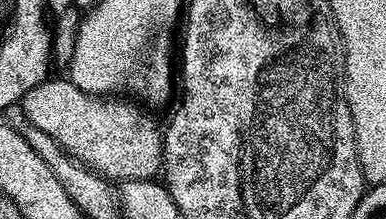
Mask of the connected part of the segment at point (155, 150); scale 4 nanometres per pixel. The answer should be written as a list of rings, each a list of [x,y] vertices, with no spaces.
[[[49,78],[34,86],[34,90],[26,90],[19,105],[31,125],[50,134],[66,154],[93,172],[112,182],[150,180],[161,171],[164,162],[162,128],[150,113],[143,112],[148,110],[131,102],[136,103],[112,94],[95,96],[78,90],[67,78]]]

